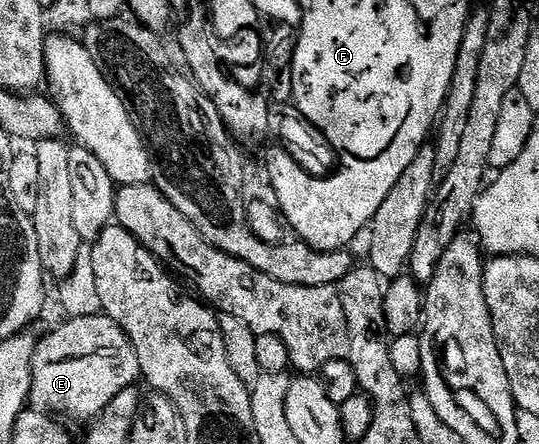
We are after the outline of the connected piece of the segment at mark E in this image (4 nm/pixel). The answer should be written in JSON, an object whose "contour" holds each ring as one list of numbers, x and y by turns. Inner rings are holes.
{"contour":[[101,314,69,318,37,343,29,402,32,409,89,424,123,388,134,385,140,378,139,356,119,324]]}

